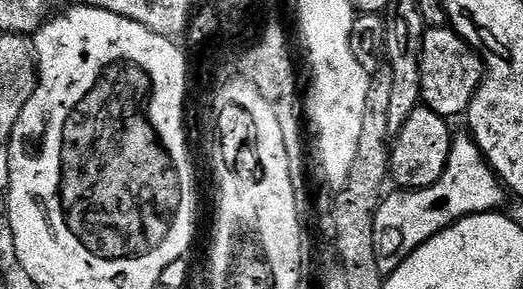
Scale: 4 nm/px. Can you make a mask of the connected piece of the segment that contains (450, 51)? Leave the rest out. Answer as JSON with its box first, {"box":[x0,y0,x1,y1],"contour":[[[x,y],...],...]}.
{"box":[420,28,483,118],"contour":[[[454,28],[426,29],[420,54],[420,94],[426,107],[444,118],[462,117],[482,80],[483,59],[455,33]]]}

